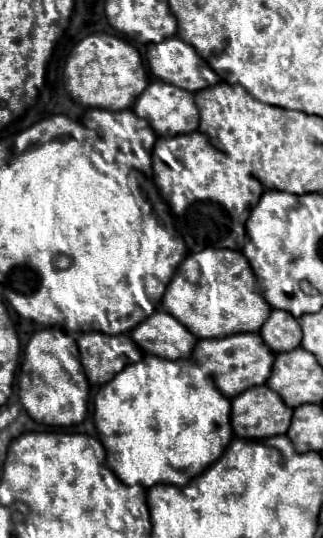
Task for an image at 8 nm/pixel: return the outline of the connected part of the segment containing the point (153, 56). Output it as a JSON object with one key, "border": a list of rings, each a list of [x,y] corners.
{"border":[[[167,37],[161,43],[149,45],[147,61],[155,77],[191,93],[219,83],[217,73],[213,73],[213,69],[197,57],[197,51],[179,37]]]}

